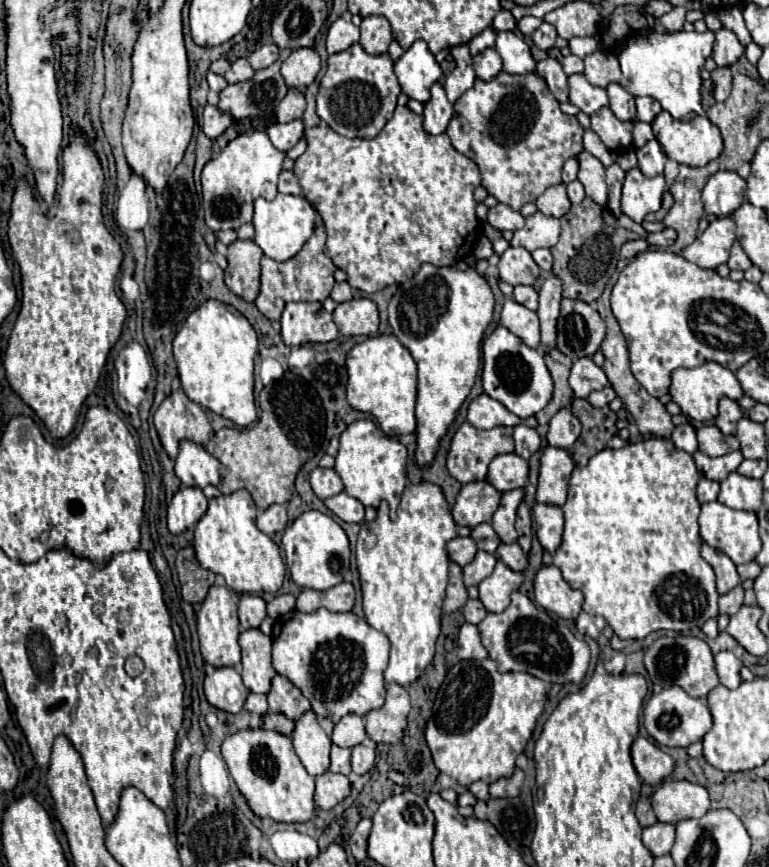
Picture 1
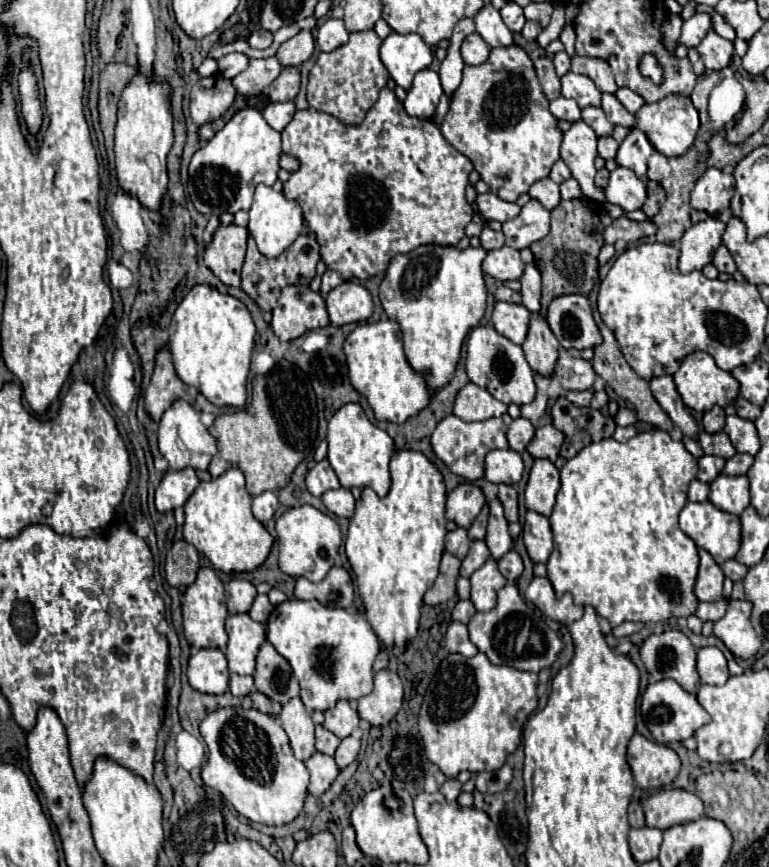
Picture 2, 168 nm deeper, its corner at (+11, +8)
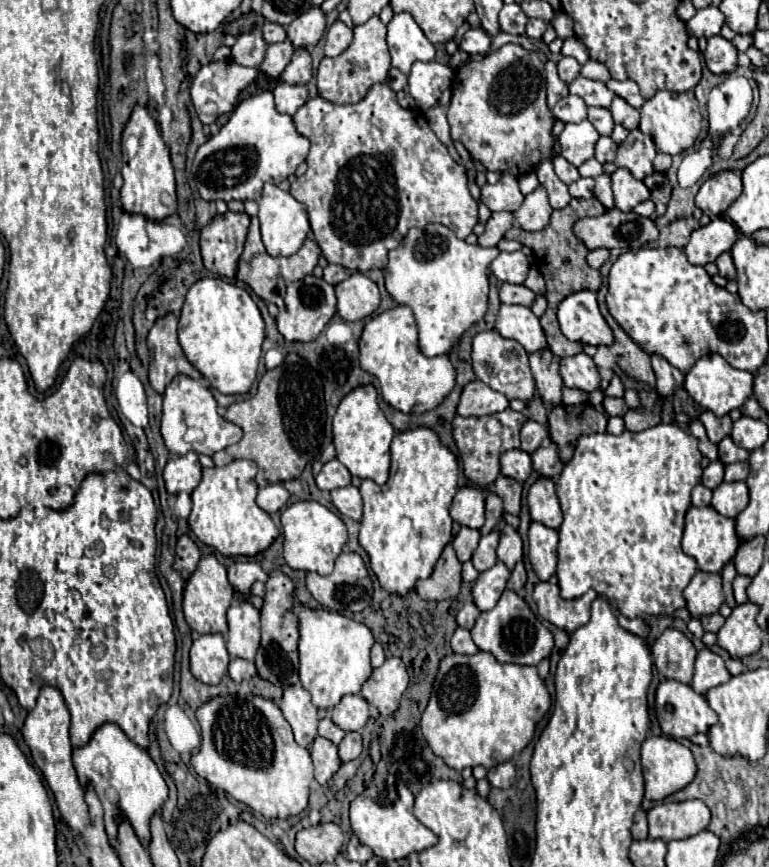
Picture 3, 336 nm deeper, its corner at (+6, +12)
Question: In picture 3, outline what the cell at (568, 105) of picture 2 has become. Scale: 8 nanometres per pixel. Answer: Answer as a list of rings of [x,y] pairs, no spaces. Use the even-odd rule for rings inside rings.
[[[567,95],[553,107],[553,113],[563,123],[579,123],[587,117],[587,105],[579,95]]]

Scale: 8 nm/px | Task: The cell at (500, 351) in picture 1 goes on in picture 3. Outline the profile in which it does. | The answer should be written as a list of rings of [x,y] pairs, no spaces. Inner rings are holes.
[[[495,329],[481,331],[473,337],[473,371],[475,371],[477,379],[481,379],[491,389],[503,393],[507,399],[529,401],[535,395],[535,379],[529,369],[527,351],[517,341],[501,337]],[[501,373],[507,373],[509,381],[503,381]]]

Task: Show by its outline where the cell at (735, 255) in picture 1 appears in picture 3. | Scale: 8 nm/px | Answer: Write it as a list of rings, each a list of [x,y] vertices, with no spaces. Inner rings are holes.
[[[721,253],[719,257],[717,257],[717,267],[719,267],[719,275],[721,277],[725,277],[725,279],[735,279],[735,265],[733,265],[733,257],[731,257],[731,253]]]

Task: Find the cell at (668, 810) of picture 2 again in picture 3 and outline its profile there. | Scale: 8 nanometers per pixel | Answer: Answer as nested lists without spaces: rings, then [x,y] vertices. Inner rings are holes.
[[[701,799],[687,801],[659,801],[649,809],[649,837],[663,837],[673,841],[679,837],[691,837],[707,829],[711,815],[709,807]]]

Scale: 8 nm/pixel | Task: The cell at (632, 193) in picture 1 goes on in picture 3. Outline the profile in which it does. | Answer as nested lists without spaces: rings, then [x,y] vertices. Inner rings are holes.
[[[617,169],[611,175],[613,181],[613,195],[615,195],[615,207],[621,211],[631,211],[637,203],[649,199],[649,189],[643,181],[635,179],[629,169]]]

